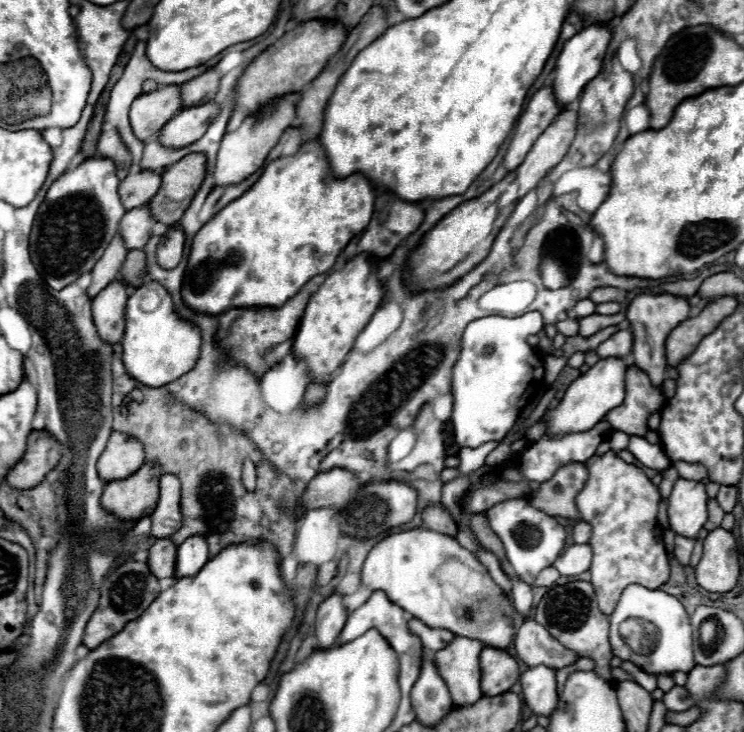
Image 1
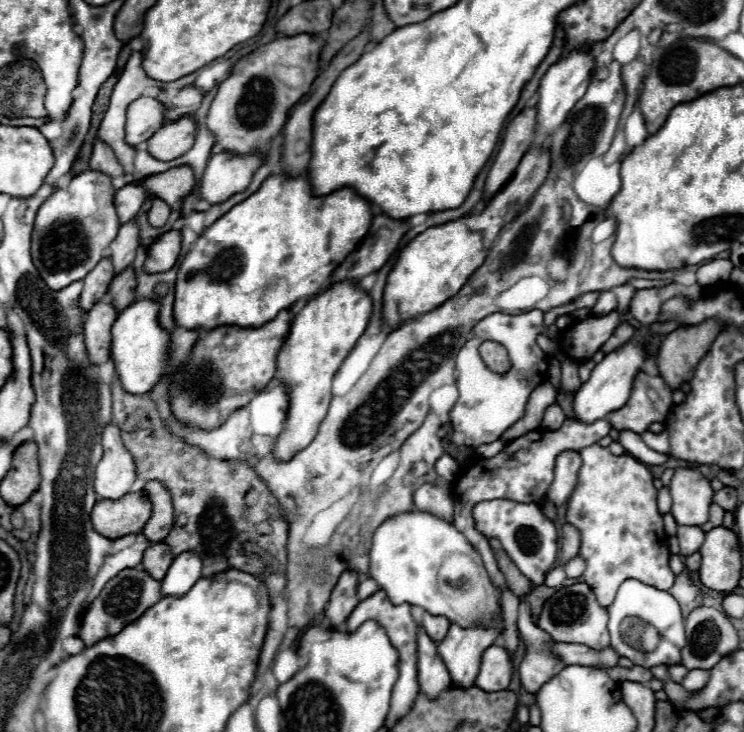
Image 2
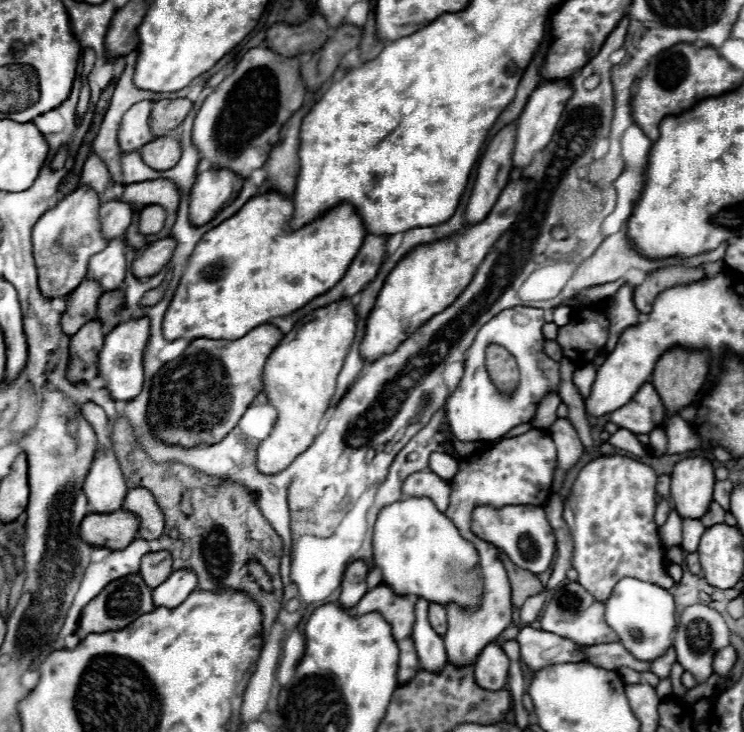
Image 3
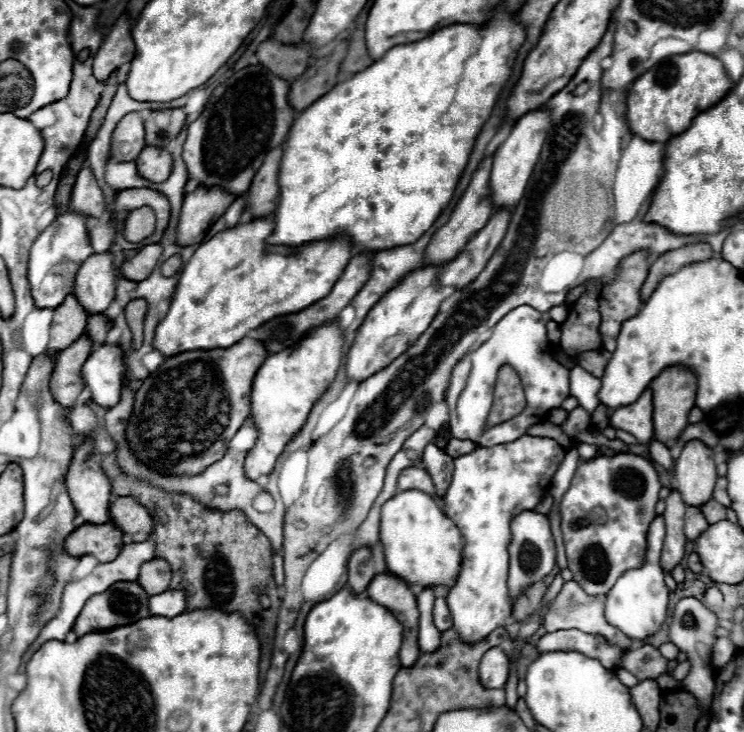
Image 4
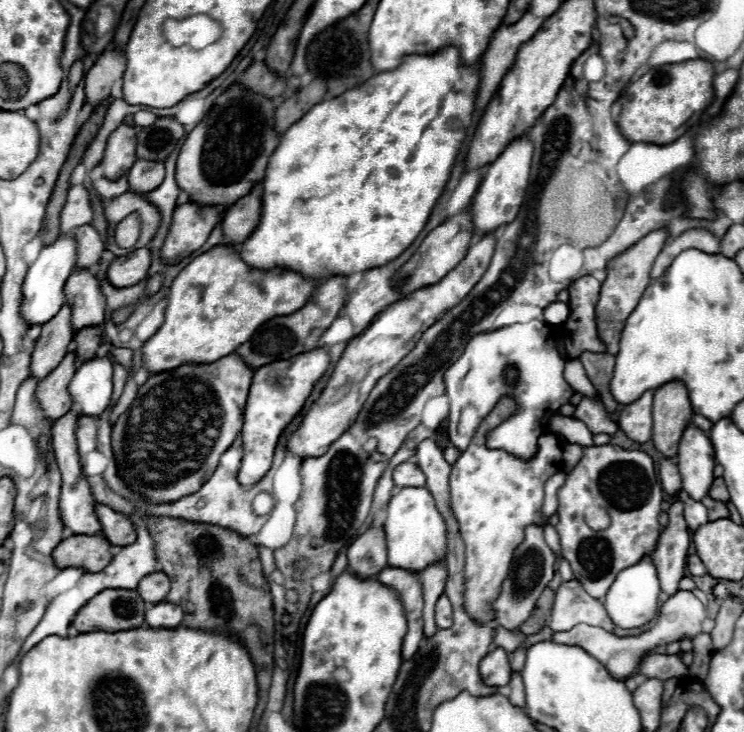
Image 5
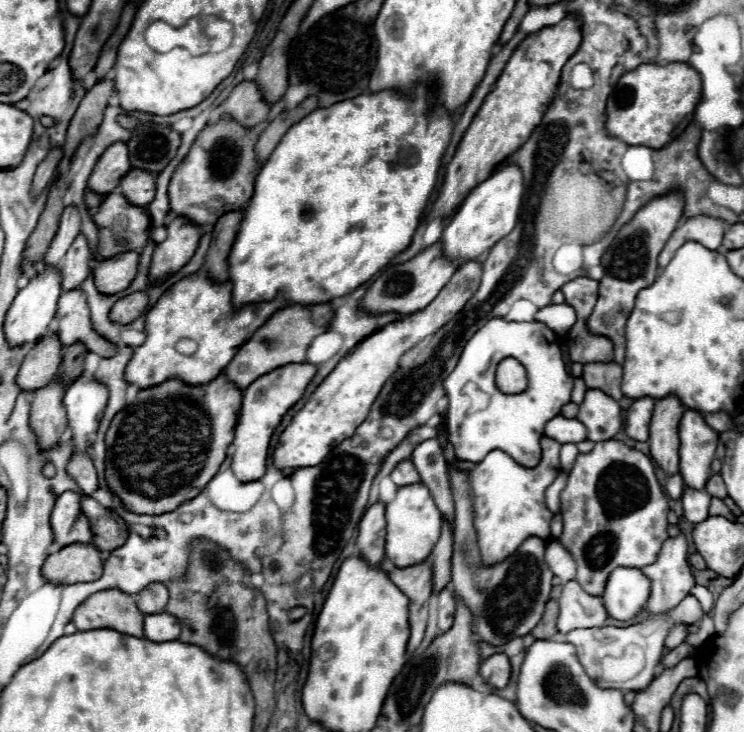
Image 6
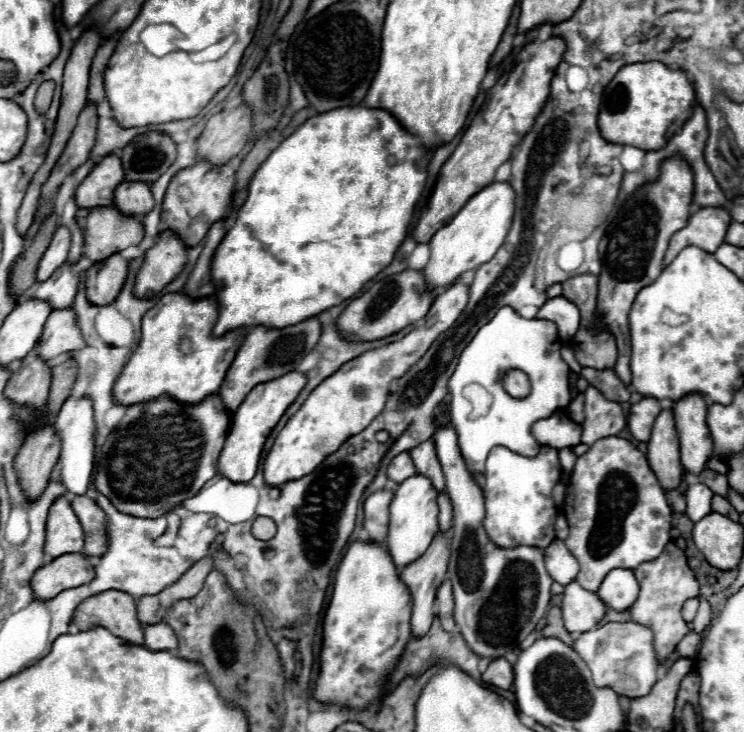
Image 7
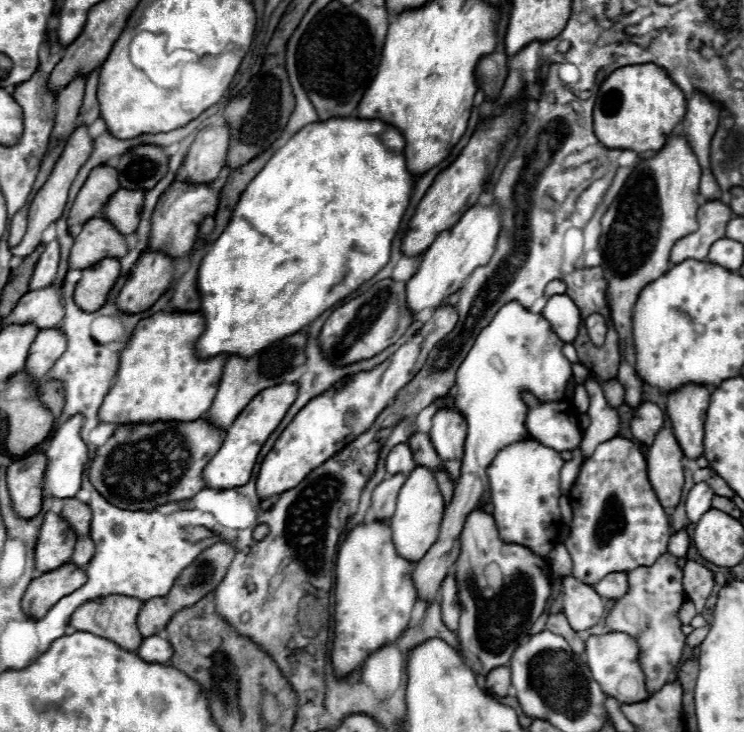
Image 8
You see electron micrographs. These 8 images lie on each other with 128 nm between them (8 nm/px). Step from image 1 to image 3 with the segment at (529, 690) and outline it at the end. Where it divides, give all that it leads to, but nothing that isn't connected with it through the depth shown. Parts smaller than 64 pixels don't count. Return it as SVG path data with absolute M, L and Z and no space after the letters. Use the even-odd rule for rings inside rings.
M522 628L516 640L520 644L522 662L534 672L550 664L586 660L582 644L576 644L570 638L562 638L558 634L550 634L534 628Z

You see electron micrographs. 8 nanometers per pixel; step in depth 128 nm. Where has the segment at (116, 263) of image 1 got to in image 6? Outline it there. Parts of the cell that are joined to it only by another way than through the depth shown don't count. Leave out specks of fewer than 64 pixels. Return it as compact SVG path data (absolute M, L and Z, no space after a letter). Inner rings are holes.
M58 336L40 340L24 358L18 370L18 386L22 392L34 392L54 380L62 364L62 344Z

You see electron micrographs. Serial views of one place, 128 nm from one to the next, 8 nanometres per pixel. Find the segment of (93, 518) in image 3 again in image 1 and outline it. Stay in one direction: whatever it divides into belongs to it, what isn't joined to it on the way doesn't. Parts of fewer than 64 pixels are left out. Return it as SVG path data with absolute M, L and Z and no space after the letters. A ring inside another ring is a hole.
M144 464L134 476L122 480L122 482L110 482L100 498L100 506L114 514L120 520L142 520L144 516L150 516L152 510L156 508L158 502L158 480L160 480L160 470L158 466Z

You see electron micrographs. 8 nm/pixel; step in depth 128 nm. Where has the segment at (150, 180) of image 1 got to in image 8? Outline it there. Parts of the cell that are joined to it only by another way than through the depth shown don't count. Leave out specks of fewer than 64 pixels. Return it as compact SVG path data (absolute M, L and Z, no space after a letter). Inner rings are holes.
M48 286L42 290L28 292L20 298L16 308L10 312L10 324L26 324L34 322L38 330L54 328L64 318L64 310L60 304L60 288Z

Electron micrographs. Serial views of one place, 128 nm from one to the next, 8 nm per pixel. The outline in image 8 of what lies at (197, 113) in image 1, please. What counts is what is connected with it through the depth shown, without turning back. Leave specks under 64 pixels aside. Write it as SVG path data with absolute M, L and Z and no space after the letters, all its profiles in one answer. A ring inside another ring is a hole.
M118 190L102 208L102 218L106 218L120 234L132 234L140 222L140 210L144 206L144 192L138 190Z

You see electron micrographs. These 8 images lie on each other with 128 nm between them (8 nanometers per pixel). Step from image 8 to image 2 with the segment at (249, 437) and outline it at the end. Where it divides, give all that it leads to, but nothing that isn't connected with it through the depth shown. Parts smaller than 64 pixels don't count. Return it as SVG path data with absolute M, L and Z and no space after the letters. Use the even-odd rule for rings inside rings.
M350 282L334 284L324 294L310 300L294 318L290 332L276 358L276 376L288 388L288 414L284 430L274 444L274 458L288 462L306 448L318 434L318 426L328 412L332 378L344 358L364 334L372 314L372 300Z

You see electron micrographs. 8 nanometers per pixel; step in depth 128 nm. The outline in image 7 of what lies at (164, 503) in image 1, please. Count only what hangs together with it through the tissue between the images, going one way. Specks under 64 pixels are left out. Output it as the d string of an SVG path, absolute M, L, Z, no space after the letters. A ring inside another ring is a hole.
M76 496L70 502L74 514L80 520L80 526L84 530L84 550L82 554L86 558L102 556L106 552L106 532L104 532L104 512L100 506L96 506L94 500L86 496Z

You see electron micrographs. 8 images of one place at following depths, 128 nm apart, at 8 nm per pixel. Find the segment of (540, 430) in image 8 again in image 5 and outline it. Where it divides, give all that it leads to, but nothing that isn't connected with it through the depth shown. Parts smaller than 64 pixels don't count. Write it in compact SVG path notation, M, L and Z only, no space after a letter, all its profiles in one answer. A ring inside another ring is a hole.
M554 414L554 418L550 418L546 430L552 432L552 434L562 436L570 444L592 446L592 432L586 428L584 422L578 422L576 418L568 418L568 416Z

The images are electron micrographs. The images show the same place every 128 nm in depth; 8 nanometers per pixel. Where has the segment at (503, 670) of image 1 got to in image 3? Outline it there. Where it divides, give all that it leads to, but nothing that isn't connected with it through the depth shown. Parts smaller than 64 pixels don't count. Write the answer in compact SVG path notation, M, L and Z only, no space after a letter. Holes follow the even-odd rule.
M488 644L480 652L474 668L478 686L486 690L502 690L506 686L508 666L510 666L510 660L504 654L504 650L498 644Z

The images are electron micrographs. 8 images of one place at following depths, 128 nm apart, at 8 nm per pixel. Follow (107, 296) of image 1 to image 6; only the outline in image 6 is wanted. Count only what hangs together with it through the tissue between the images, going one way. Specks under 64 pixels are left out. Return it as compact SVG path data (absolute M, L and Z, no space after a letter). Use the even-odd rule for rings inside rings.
M56 378L46 388L34 392L30 410L30 428L38 438L40 450L48 452L58 446L62 432L66 430L66 410L62 404L64 386Z

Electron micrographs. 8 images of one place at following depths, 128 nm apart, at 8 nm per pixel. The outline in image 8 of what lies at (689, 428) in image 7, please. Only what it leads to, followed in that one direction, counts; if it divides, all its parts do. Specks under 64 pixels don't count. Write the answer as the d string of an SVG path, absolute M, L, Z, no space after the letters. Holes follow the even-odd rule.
M684 384L666 394L666 414L672 422L674 436L688 458L700 458L704 452L704 420L710 404L710 390L704 384Z

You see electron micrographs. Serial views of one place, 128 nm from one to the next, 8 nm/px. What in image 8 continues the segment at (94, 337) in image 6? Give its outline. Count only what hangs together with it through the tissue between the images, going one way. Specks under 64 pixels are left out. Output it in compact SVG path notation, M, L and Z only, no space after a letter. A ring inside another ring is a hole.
M58 328L42 330L30 346L24 370L30 374L32 380L40 382L40 378L64 354L64 350L66 350L66 336Z

